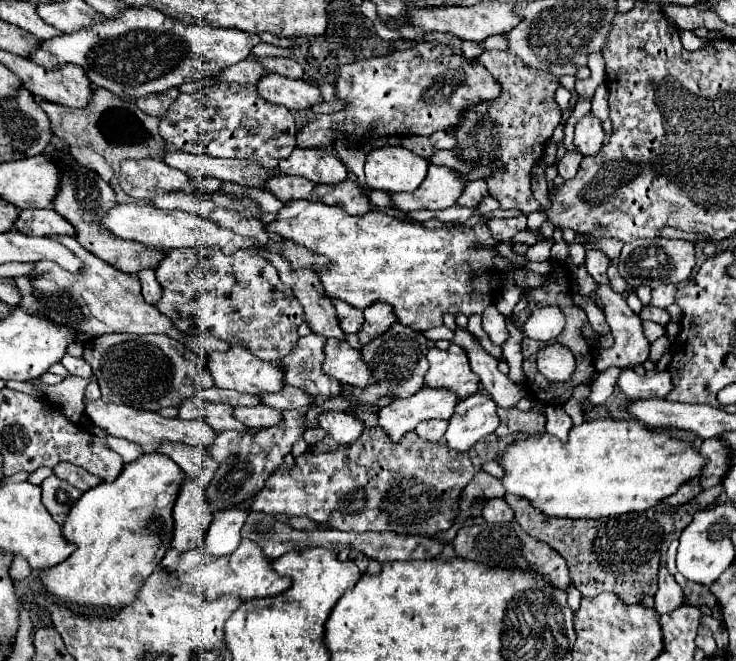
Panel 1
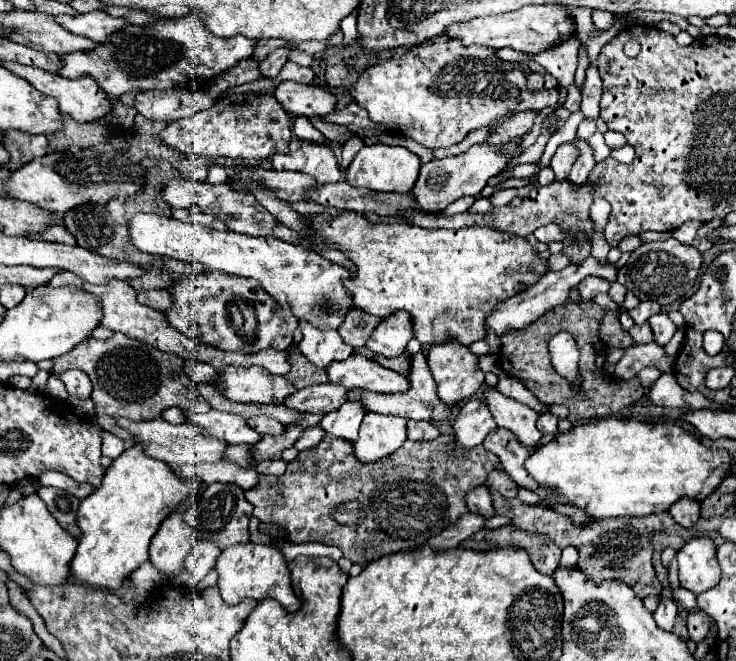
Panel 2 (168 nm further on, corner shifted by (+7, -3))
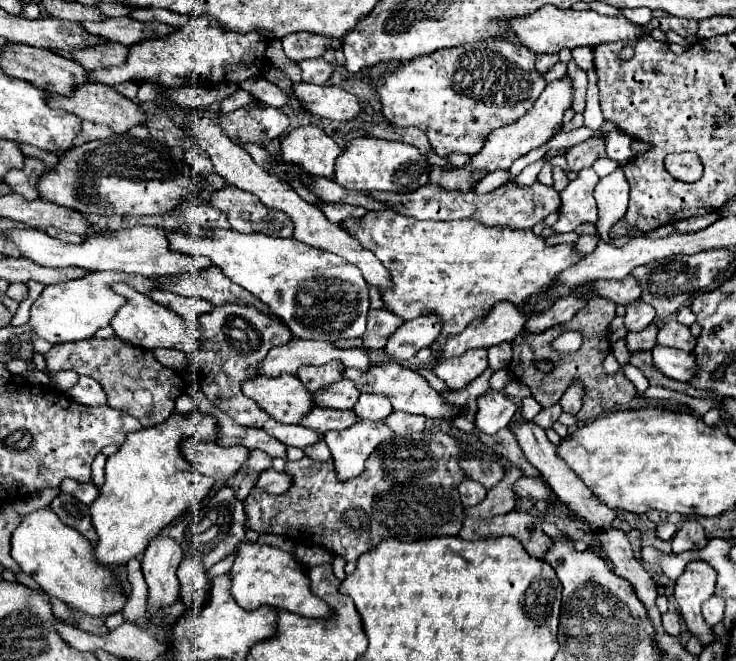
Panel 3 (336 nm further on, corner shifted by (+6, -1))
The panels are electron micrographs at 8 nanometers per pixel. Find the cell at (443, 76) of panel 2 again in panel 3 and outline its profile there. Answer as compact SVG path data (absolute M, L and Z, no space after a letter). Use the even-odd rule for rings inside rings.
M484 39L476 45L466 43L464 47L416 57L398 67L398 71L384 73L376 91L384 117L398 127L414 125L422 129L440 157L450 151L474 155L482 149L492 129L518 121L544 91L546 81L536 71L534 61L536 53L526 47Z

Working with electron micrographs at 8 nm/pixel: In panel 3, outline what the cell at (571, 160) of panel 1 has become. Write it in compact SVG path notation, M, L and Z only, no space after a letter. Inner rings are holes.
M588 139L584 143L578 143L570 149L566 149L566 153L564 153L570 171L580 171L584 167L590 167L596 159L600 159L604 155L606 155L606 151L604 151L602 139Z

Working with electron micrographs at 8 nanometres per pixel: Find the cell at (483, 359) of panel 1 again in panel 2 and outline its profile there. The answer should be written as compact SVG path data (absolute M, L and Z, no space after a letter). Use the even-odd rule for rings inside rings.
M487 387L485 395L497 425L509 429L519 439L519 443L523 443L529 449L529 453L533 453L539 447L539 439L543 437L543 433L535 427L539 413L535 413L523 403L517 403L501 395L495 387Z

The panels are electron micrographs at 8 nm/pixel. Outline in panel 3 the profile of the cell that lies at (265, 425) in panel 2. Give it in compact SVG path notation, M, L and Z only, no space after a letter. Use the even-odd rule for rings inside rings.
M268 419L262 427L270 437L278 439L280 443L284 445L290 445L290 447L308 447L308 445L314 445L318 441L318 433L312 431L312 429L306 429L302 425L284 425L284 423L278 423L274 419Z

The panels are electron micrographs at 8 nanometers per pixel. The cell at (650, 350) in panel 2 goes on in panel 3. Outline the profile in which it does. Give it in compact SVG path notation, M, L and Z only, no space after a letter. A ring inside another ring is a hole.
M656 345L652 349L652 363L660 373L676 381L690 381L696 369L694 355L664 345Z

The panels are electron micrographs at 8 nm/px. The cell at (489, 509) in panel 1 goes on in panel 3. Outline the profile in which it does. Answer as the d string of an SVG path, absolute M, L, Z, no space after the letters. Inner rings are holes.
M466 479L464 483L460 483L460 499L462 499L462 503L472 503L472 505L476 505L476 503L480 503L484 497L486 497L486 489L480 485L480 483L476 483L474 479Z

